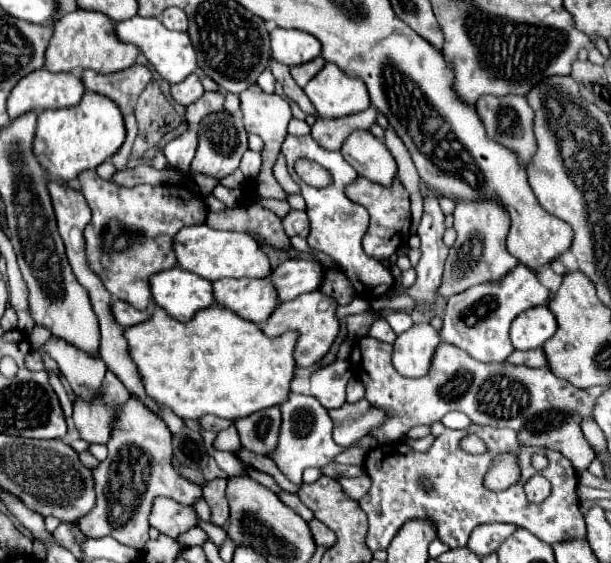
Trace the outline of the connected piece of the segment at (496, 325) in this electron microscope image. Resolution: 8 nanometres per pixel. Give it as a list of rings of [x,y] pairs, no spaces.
[[[517,265],[509,275],[505,275],[501,281],[481,283],[475,285],[459,295],[449,297],[447,309],[443,315],[443,327],[441,327],[441,339],[445,343],[451,343],[463,351],[467,351],[477,361],[505,361],[505,357],[511,355],[513,345],[509,339],[509,327],[513,319],[535,307],[543,305],[549,297],[549,289],[539,283],[539,277],[533,269],[527,265]]]

